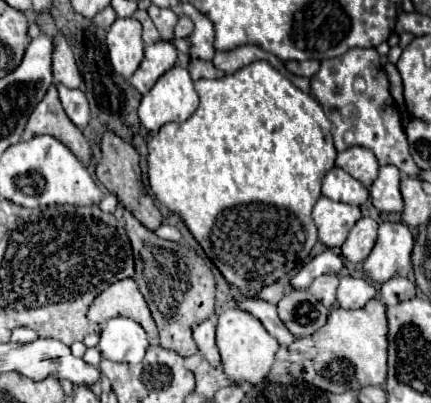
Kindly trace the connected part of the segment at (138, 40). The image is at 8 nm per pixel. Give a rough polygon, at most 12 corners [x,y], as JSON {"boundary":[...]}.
{"boundary":[[116,19],[106,33],[116,73],[130,79],[144,57],[142,25]]}

